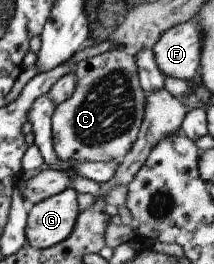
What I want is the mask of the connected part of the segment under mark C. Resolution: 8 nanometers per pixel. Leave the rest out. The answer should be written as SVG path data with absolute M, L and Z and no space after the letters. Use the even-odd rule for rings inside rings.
M112 48L81 60L73 68L76 84L72 94L54 107L51 122L52 150L60 162L121 161L136 137L144 110L145 92L140 88L132 51Z

